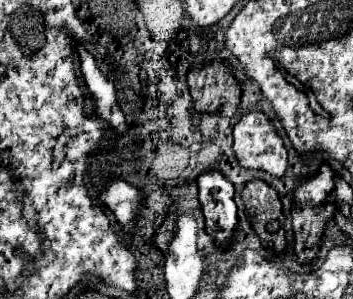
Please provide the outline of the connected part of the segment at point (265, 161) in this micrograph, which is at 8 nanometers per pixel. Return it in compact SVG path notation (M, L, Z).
M250 112L234 126L234 154L244 168L264 170L276 178L286 172L286 148L262 112Z

